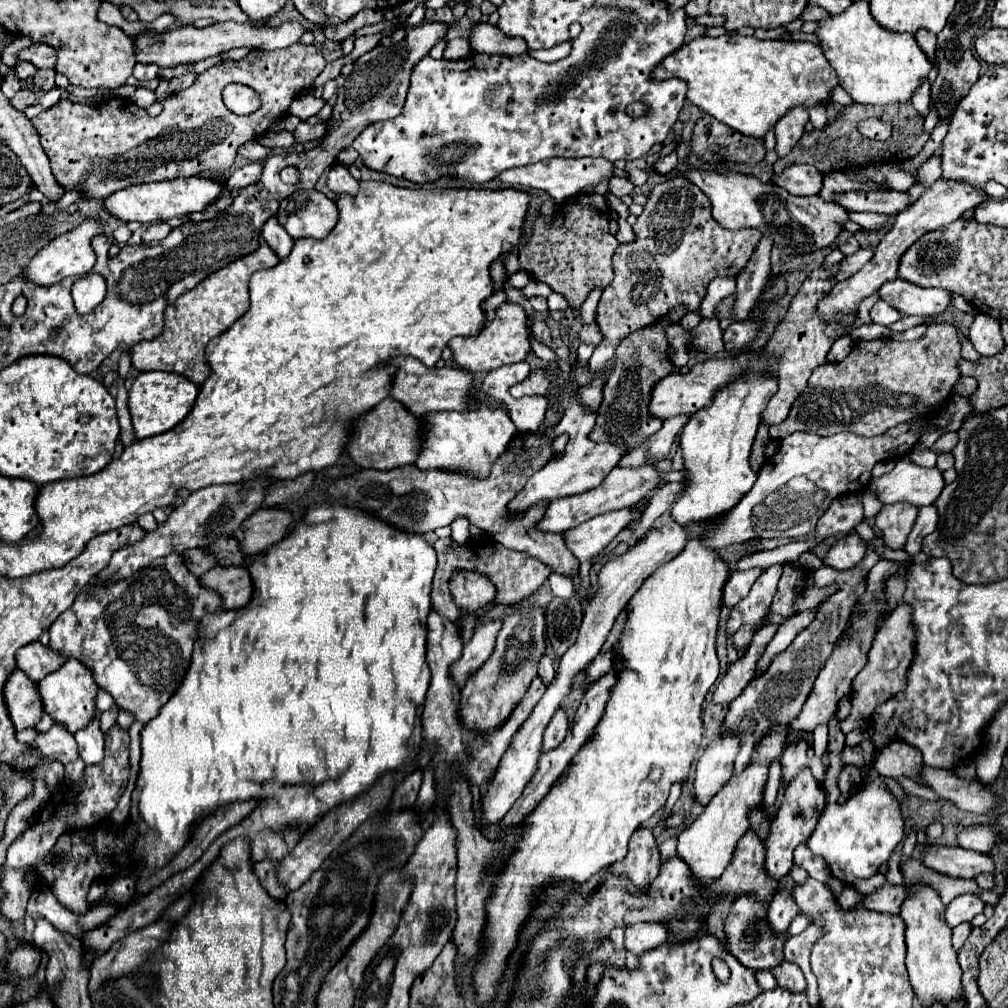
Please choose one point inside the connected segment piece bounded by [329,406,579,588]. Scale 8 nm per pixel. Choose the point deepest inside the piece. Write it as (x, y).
(419, 501)

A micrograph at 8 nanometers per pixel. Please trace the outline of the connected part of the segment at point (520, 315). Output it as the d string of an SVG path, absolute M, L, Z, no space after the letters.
M501 304L495 312L495 320L485 324L477 338L451 338L449 348L453 352L453 360L459 364L459 368L467 372L491 372L505 364L523 362L527 354L531 352L531 344L527 340L527 322L525 322L525 310L519 304Z

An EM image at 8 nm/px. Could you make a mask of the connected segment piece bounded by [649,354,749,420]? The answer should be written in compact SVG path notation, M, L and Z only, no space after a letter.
M749 354L739 356L727 356L727 358L709 358L705 362L695 362L687 374L669 374L661 378L653 390L651 390L651 402L649 402L649 416L665 420L667 416L677 416L677 412L697 412L707 402L711 402L711 394L719 390L721 386L735 380L739 374L743 374L743 368L747 364Z

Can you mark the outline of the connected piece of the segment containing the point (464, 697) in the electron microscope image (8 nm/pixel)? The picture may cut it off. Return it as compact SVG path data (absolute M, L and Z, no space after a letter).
M523 600L511 608L497 634L495 650L489 660L461 688L461 724L469 730L491 732L513 712L531 680L537 676L539 660L545 654L545 616L535 600Z

